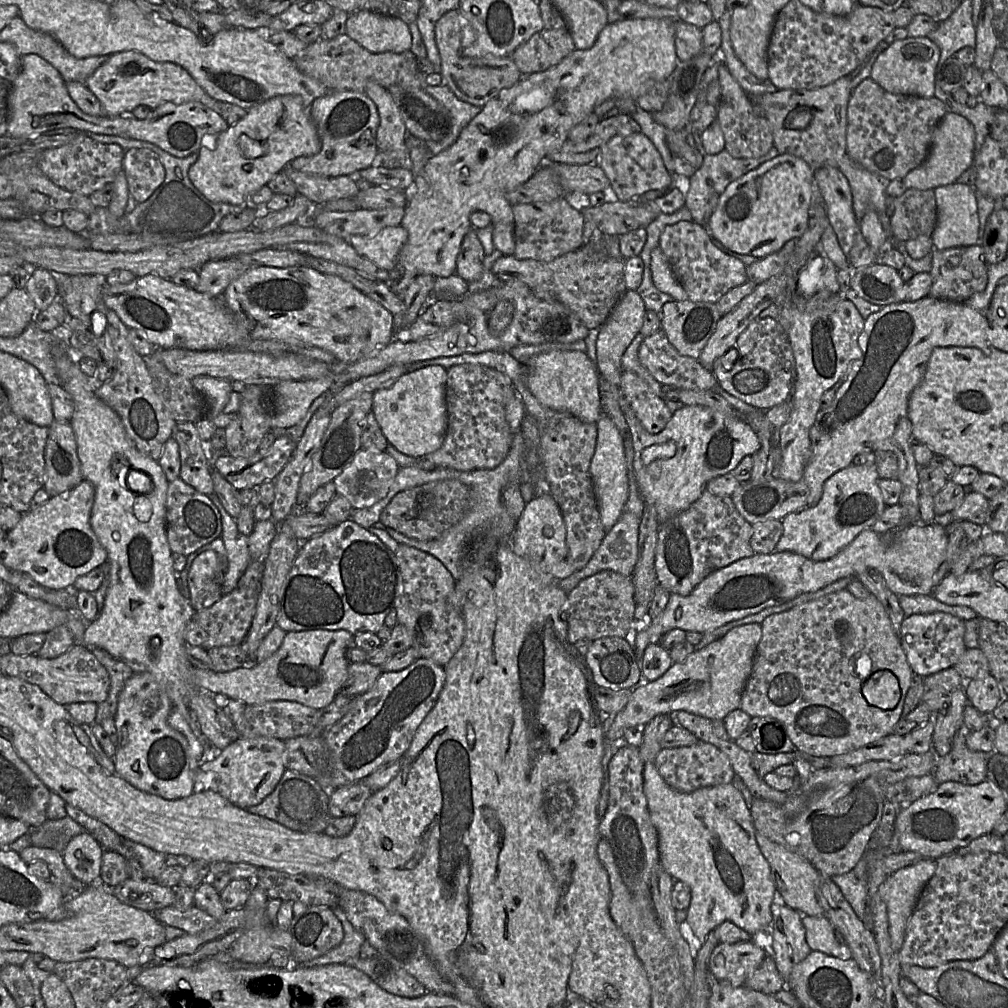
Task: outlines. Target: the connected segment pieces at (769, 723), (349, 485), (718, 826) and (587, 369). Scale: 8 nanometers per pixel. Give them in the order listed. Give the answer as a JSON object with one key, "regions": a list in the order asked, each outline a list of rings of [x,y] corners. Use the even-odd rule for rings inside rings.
{"regions":[[[[752,717],[747,731],[753,738],[756,751],[766,754],[793,752],[791,741],[782,723],[770,717]]],[[[361,448],[332,483],[337,494],[345,497],[353,509],[362,509],[387,495],[399,469],[396,461],[385,451]]],[[[644,762],[644,793],[650,819],[658,835],[659,865],[674,879],[685,882],[691,891],[686,924],[689,938],[702,945],[708,933],[722,922],[731,921],[751,936],[771,924],[771,904],[776,888],[770,866],[761,853],[750,808],[733,783],[721,784],[684,793],[671,788],[657,770],[655,762]]],[[[552,350],[529,359],[524,367],[526,386],[544,407],[567,412],[584,423],[597,423],[603,416],[598,372],[585,352]]]]}

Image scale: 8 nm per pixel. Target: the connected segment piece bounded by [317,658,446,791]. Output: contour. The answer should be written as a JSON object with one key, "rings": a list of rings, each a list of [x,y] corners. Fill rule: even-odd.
{"rings":[[[419,658],[399,671],[383,672],[368,691],[354,698],[351,709],[324,734],[329,751],[329,768],[324,778],[317,782],[331,791],[363,781],[380,766],[401,760],[410,747],[418,727],[438,699],[445,679],[444,667],[426,658]]]}

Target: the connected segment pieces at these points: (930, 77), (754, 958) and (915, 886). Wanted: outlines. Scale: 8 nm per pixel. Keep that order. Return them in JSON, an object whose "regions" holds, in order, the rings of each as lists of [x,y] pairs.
{"regions":[[[[907,37],[895,41],[877,57],[872,66],[871,79],[892,94],[934,97],[940,53],[940,48],[927,37]]],[[[751,940],[718,943],[709,957],[709,971],[718,980],[741,986],[765,957],[765,951]]],[[[923,859],[889,875],[878,889],[886,904],[891,945],[897,952],[902,948],[906,925],[921,891],[935,870],[936,860]]]]}

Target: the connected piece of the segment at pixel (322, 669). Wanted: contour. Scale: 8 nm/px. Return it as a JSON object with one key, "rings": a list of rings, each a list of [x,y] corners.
{"rings":[[[305,630],[286,632],[279,649],[269,658],[247,664],[229,672],[192,668],[193,684],[210,694],[220,693],[247,705],[267,701],[296,701],[323,709],[340,692],[348,677],[347,650],[353,645],[353,635],[347,630]]]}

